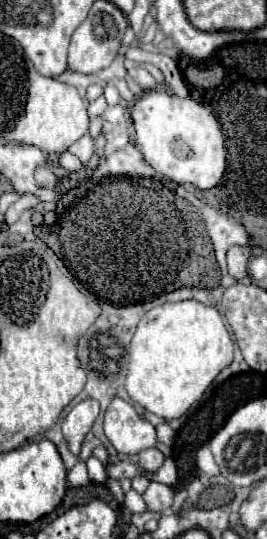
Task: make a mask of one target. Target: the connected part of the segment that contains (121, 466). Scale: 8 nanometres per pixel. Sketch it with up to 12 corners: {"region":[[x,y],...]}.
{"region":[[117,461],[107,469],[111,479],[135,479],[139,475],[151,477],[151,471],[129,463]]}

